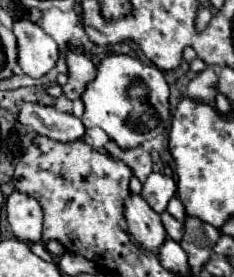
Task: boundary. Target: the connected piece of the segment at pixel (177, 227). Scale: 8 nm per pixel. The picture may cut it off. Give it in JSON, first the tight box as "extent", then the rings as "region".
{"extent":[161,212,183,242],"region":[[[163,212],[163,214],[161,214],[161,220],[163,220],[163,226],[165,226],[169,238],[175,240],[175,242],[179,242],[181,236],[183,236],[183,222],[175,220],[169,212]]]}

